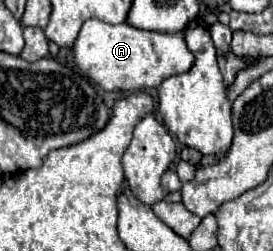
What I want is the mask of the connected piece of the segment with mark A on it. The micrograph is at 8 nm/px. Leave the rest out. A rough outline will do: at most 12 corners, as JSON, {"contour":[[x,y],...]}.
{"contour":[[90,18],[76,66],[104,90],[140,92],[186,72],[184,34]]}

